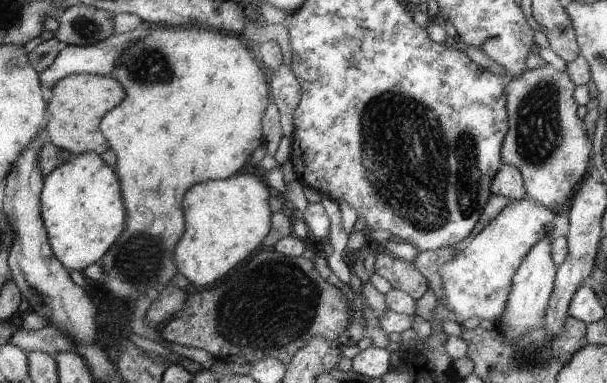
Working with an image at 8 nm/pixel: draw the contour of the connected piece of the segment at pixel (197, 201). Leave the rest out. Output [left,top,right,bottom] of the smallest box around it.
[172,171,270,287]

